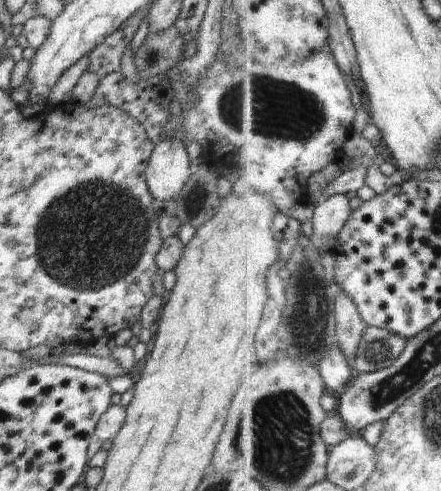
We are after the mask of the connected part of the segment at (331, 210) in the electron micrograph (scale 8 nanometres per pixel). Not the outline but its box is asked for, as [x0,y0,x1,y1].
[312,194,354,254]

